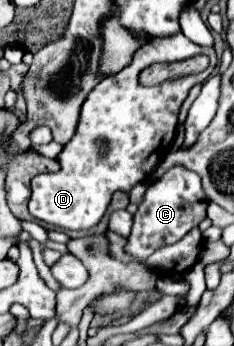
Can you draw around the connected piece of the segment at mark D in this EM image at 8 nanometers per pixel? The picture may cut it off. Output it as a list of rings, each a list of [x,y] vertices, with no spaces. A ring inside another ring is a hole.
[[[182,32],[180,34],[172,34],[172,38],[152,38],[150,42],[146,42],[140,50],[136,50],[132,62],[120,70],[120,74],[112,74],[108,78],[104,78],[86,98],[86,102],[82,104],[82,112],[80,112],[80,124],[78,130],[74,134],[74,138],[64,146],[64,150],[58,156],[60,162],[60,172],[54,174],[38,174],[36,178],[32,178],[32,196],[30,196],[30,204],[28,210],[34,218],[60,226],[64,230],[90,230],[94,228],[102,216],[108,210],[108,204],[112,200],[112,194],[116,190],[124,190],[128,192],[134,184],[144,182],[148,178],[148,174],[156,168],[156,164],[162,160],[162,154],[158,152],[160,146],[164,144],[164,154],[170,150],[172,142],[174,142],[174,134],[176,134],[176,124],[178,124],[178,110],[182,106],[182,100],[194,84],[202,84],[204,80],[210,78],[210,74],[216,68],[216,52],[210,46],[200,46],[194,44],[192,40],[188,40]],[[196,54],[208,54],[210,56],[210,66],[200,72],[200,74],[190,74],[184,78],[176,78],[176,80],[166,80],[158,86],[142,86],[138,76],[140,72],[154,64],[154,62],[174,62],[174,60],[184,60]],[[98,140],[108,140],[108,152],[106,156],[98,154]]]

